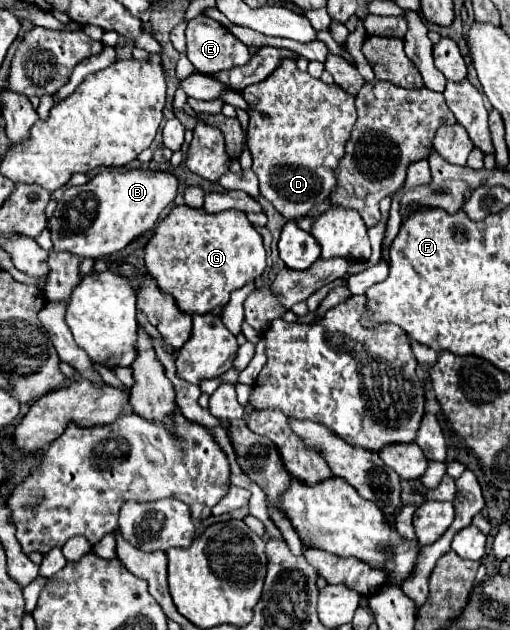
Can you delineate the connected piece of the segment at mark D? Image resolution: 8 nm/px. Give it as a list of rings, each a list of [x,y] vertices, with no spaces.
[[[284,59],[268,79],[260,81],[260,85],[250,85],[248,89],[250,93],[246,103],[250,105],[252,115],[248,125],[248,147],[252,153],[252,171],[260,181],[260,193],[286,219],[302,219],[324,205],[336,185],[334,169],[338,165],[338,159],[344,157],[344,145],[350,139],[350,131],[356,123],[354,97],[344,93],[336,85],[326,85],[320,79],[310,77],[308,71],[300,73],[296,61],[292,59]]]

